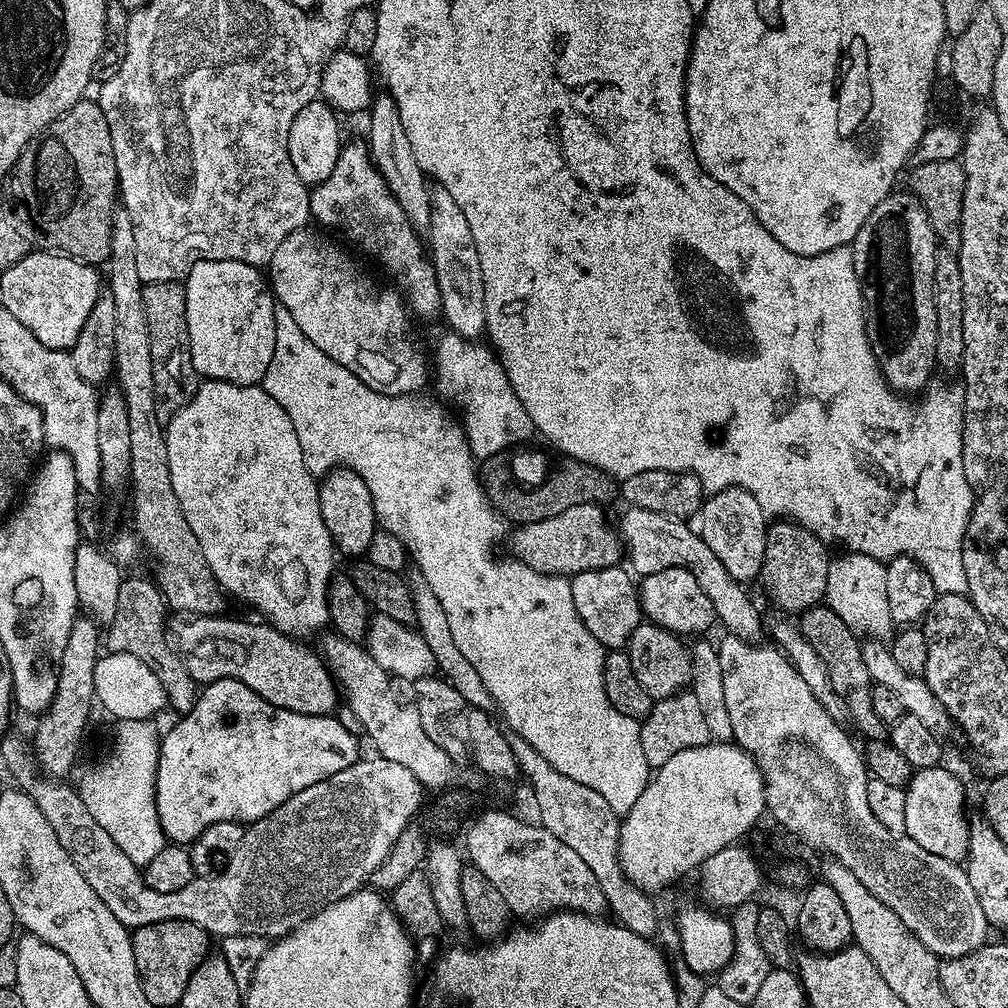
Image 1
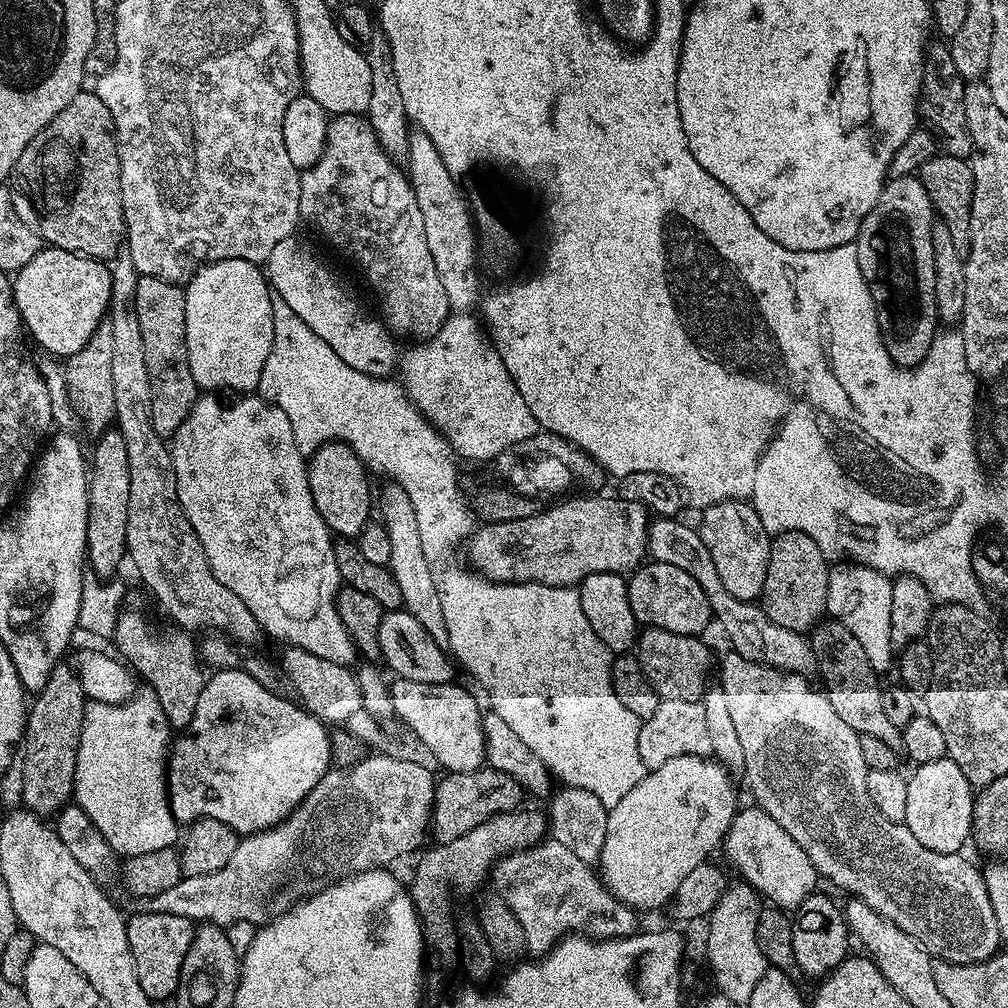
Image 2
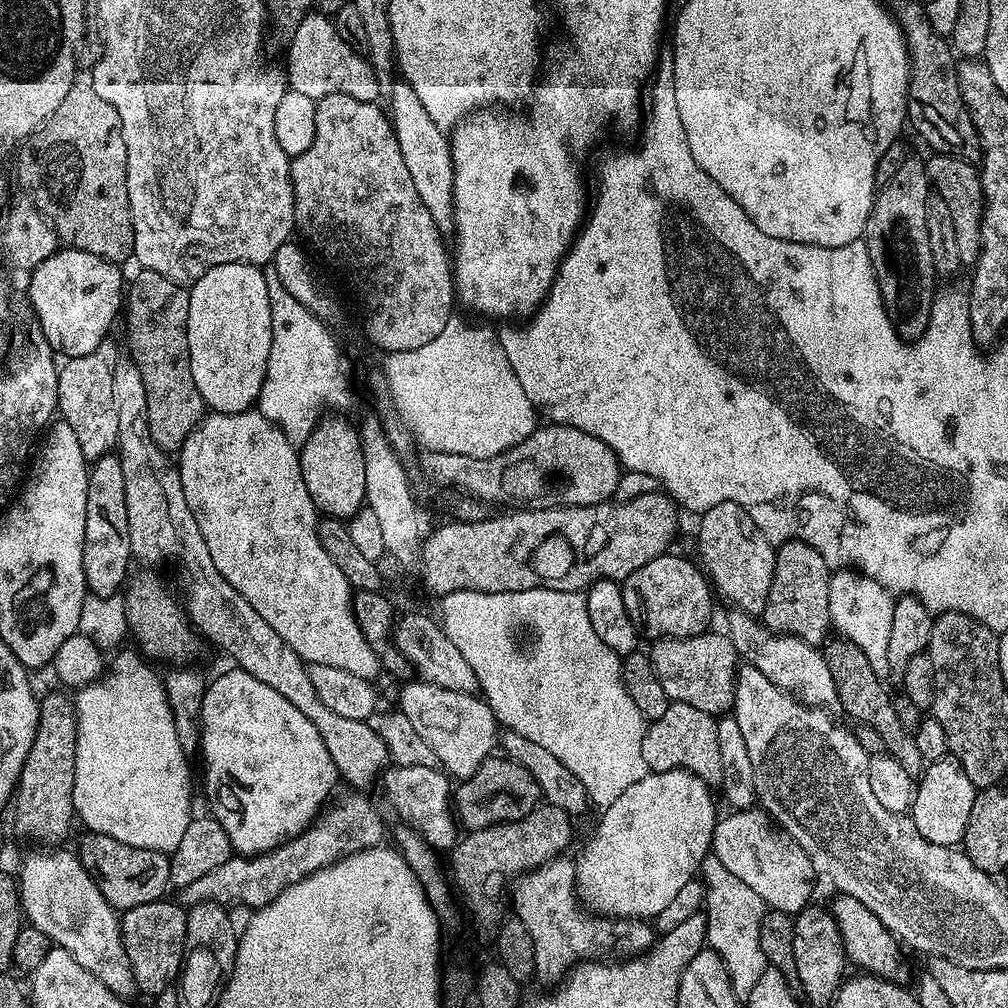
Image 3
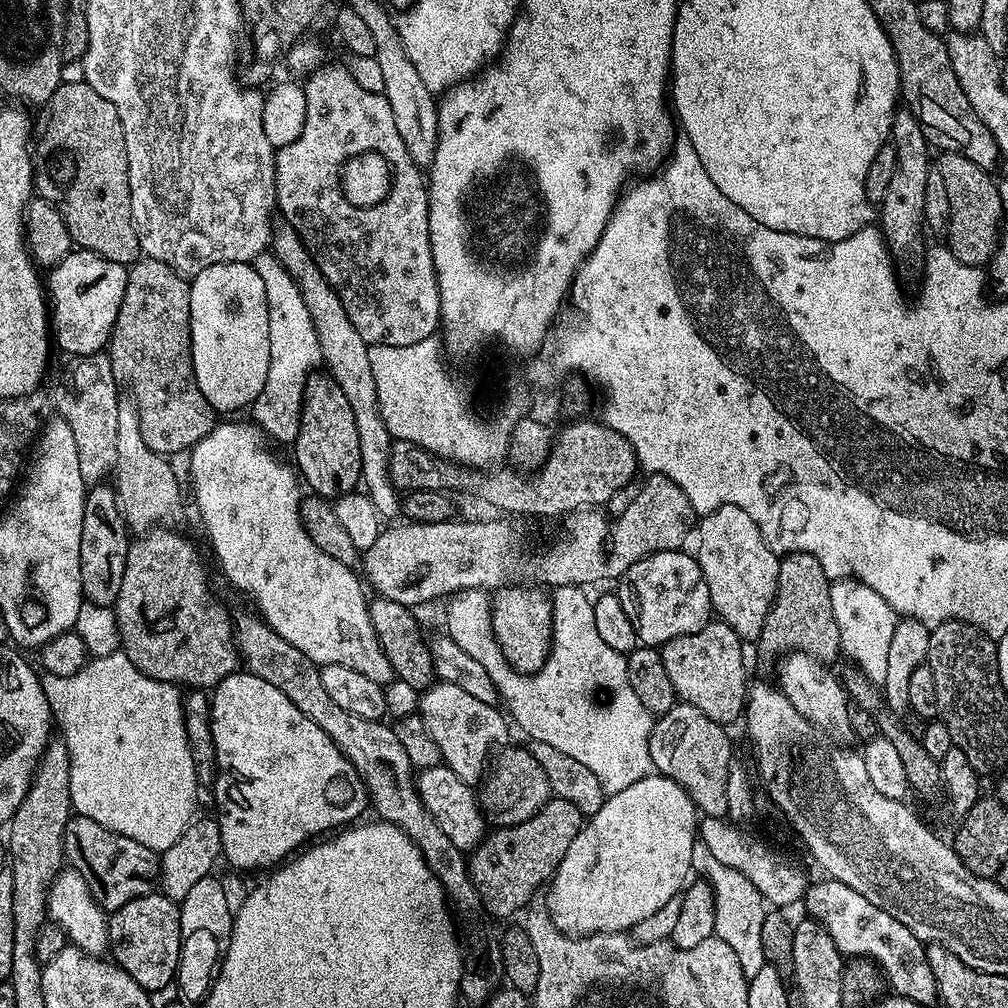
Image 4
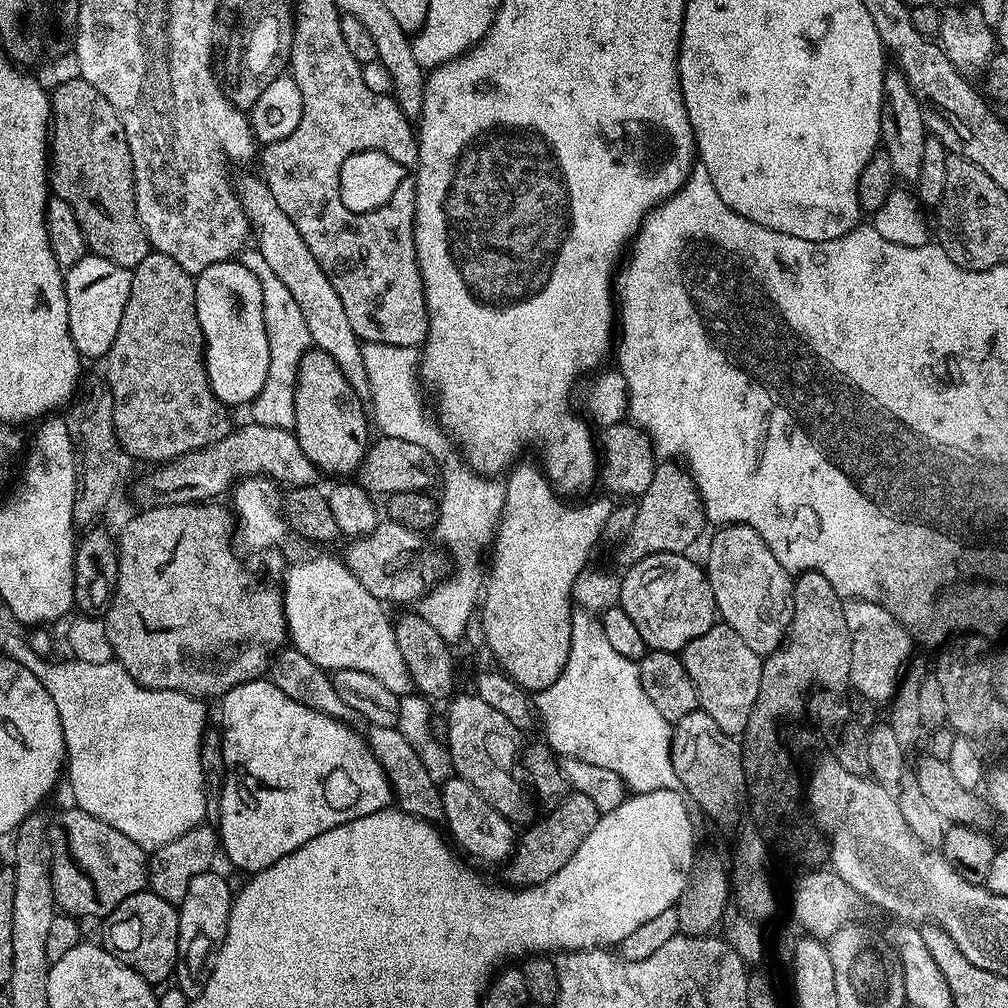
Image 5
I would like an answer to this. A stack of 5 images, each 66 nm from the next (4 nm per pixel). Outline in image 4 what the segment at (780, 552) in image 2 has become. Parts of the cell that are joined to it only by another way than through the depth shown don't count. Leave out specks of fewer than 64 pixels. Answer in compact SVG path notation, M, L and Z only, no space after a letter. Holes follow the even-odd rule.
M805 552L787 553L780 561L776 597L760 632L761 654L773 661L791 651L804 652L825 662L832 662L836 655L839 657L842 649L838 622L834 622L834 606L830 602L831 589L826 570L822 570L818 558Z

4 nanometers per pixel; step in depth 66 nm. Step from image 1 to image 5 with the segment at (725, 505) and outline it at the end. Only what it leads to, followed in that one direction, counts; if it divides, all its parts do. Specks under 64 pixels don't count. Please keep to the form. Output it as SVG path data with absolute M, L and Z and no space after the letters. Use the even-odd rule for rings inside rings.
M731 522L717 527L715 531L712 541L708 544L706 571L719 619L728 624L730 630L734 630L734 634L738 634L738 638L742 638L742 642L750 646L750 650L767 654L774 647L772 635L776 632L776 619L779 618L780 611L782 616L786 608L786 597L790 592L789 569L782 567L780 560L770 554L770 546L766 546L764 537L757 534L756 529L751 528L749 524Z

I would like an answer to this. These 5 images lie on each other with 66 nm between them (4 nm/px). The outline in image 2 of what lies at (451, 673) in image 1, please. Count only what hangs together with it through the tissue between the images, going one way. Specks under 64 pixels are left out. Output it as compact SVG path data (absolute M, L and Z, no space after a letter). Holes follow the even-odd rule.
M395 482L385 483L384 493L378 496L378 516L384 525L386 534L390 534L390 562L386 565L394 574L394 582L398 582L398 590L402 590L403 611L414 614L418 622L422 622L430 638L441 646L447 645L448 636L445 615L442 614L442 603L435 589L432 566L428 564L422 550L422 534L418 530L418 516L414 514L414 504L404 488Z

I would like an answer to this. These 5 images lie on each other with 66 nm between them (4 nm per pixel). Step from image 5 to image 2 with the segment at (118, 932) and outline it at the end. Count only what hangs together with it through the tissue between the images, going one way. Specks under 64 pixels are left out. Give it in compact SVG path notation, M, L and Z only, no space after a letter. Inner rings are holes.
M141 910L137 916L129 915L128 941L130 954L134 958L134 970L138 978L138 986L146 990L153 1002L160 1002L175 997L176 987L182 974L182 962L186 958L186 950L190 950L190 942L194 938L197 925L182 914L162 914Z

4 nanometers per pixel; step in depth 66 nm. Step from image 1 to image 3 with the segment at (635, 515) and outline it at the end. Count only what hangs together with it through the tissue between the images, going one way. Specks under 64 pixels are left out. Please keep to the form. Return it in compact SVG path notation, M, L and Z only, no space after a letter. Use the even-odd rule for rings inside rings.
M732 610L728 616L726 635L732 639L737 657L744 664L753 664L774 686L783 692L790 692L801 704L825 710L835 709L839 705L838 690L834 686L834 678L830 674L830 666L826 666L823 651L817 645L802 642L802 638L773 634L753 613Z

